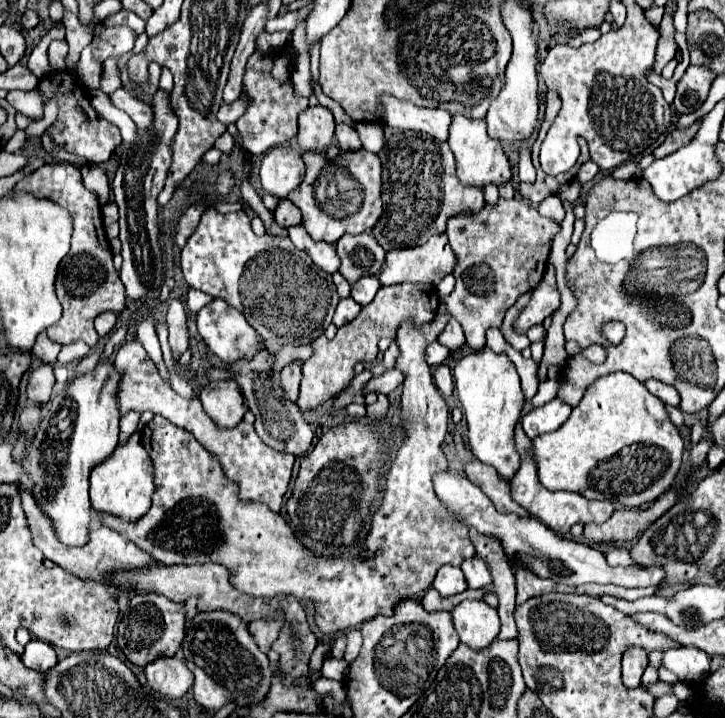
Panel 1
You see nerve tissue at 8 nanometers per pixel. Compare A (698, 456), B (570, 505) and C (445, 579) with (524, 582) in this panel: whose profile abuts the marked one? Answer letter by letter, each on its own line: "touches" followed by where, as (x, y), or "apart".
A: apart
B: apart
C: apart

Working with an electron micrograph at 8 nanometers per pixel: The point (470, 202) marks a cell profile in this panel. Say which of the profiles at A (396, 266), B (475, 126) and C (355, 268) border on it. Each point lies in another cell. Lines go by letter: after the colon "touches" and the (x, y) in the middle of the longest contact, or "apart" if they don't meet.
A: touches (415, 245)
B: touches (456, 168)
C: touches (376, 240)

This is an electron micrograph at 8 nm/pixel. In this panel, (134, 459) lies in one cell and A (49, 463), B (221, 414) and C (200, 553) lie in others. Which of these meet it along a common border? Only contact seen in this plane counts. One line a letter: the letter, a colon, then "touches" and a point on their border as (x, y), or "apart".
A: touches (89, 476)
B: apart
C: touches (153, 492)

